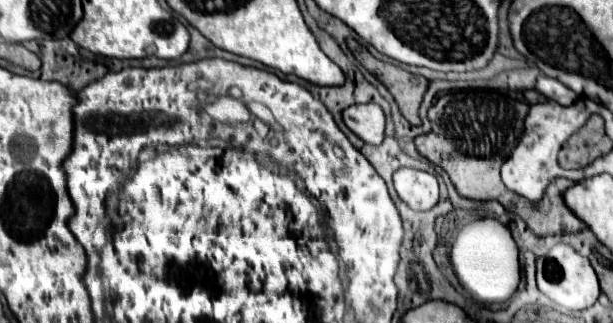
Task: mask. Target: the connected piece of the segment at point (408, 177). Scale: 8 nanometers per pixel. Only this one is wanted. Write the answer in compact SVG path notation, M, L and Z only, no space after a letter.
M397 169L393 173L393 185L399 197L415 211L427 211L439 201L439 183L435 175L417 169Z

